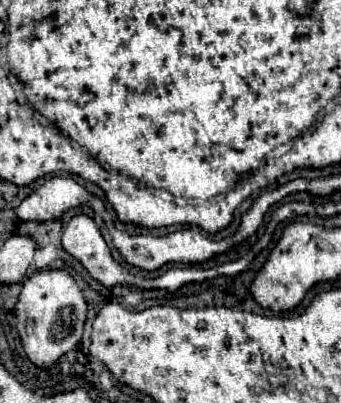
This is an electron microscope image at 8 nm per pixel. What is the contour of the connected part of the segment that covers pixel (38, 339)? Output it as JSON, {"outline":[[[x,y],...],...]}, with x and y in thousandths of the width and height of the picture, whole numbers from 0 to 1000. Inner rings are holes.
{"outline":[[[120,667],[67,697],[50,747],[50,821],[79,886],[120,916],[155,911],[161,896],[214,866],[243,831],[255,747],[226,697],[191,667]]]}

